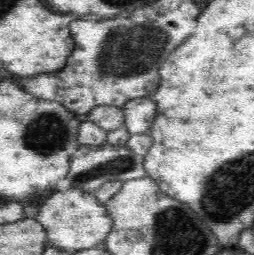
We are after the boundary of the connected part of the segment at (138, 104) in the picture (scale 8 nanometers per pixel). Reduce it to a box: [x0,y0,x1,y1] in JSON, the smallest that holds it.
[122,96,156,134]

